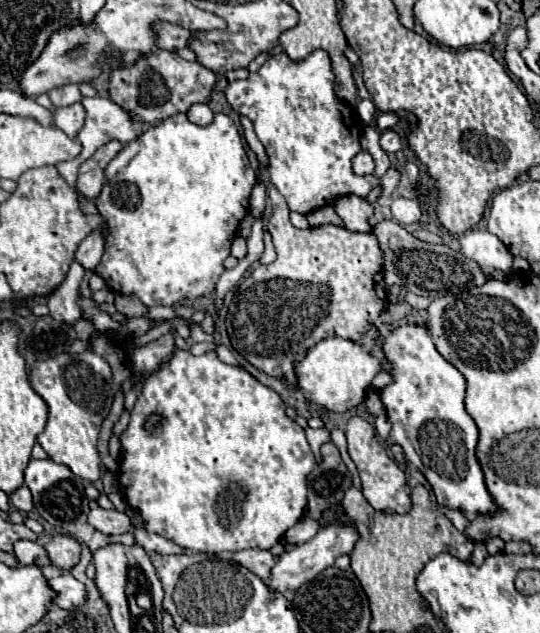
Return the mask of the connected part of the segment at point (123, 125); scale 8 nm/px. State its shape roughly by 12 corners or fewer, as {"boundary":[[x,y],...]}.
{"boundary":[[82,98],[82,144],[58,172],[76,184],[80,164],[110,140],[126,144],[138,136],[128,112],[112,100]]}

